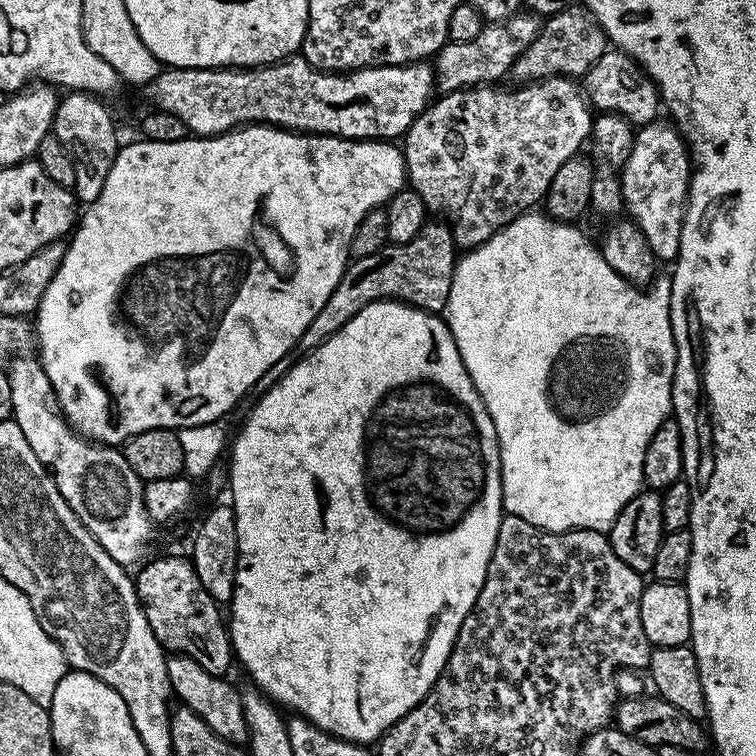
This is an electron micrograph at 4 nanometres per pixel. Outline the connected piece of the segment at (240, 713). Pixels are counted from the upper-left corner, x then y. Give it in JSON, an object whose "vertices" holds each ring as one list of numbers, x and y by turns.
{"vertices":[[179,654,169,655,167,662,168,682,175,699,177,696,183,707,194,710,194,714,198,714,198,718,202,718,202,722,206,722,206,726,214,730,214,734,230,741,231,744,243,745,248,738,248,727,244,707,240,701,240,692,231,684,231,679,210,674,202,670,202,666,194,662,194,658,186,658]]}

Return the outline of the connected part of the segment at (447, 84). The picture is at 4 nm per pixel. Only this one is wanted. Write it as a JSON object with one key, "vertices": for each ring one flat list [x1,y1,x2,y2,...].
{"vertices":[[521,10,508,20,485,23,484,29,471,42,451,42,444,45,434,57,434,84,441,93,459,92,461,88,492,86,512,71,514,62,534,42,540,32,541,21]]}

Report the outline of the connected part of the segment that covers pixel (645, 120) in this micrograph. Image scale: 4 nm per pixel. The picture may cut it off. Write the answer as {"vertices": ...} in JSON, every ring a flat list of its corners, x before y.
{"vertices":[[609,50,590,66,590,70,582,77,582,88,597,113,613,112,624,116,633,126,649,124,661,119,662,101,656,83,644,73,641,64,631,56,619,50]]}

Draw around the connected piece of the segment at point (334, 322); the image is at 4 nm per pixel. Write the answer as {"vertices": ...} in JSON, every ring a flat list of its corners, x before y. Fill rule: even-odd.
{"vertices":[[444,222,432,223,425,223,424,229,410,238,410,242,388,243,378,250,378,254,353,259,345,268,338,286,334,286,334,294,326,298,326,306,314,314,314,322,310,322,310,326,306,326,300,335,299,351,304,354,313,352,322,346,322,342,326,342,326,338,342,330,342,326,346,326,346,322,350,322,358,310,379,300,398,300,424,312,443,313,448,306,450,286,456,273,458,249,451,227]]}

